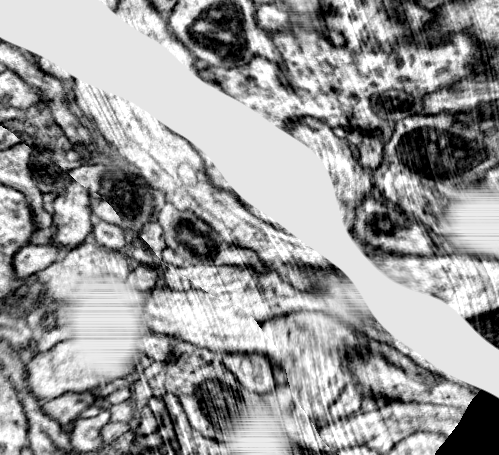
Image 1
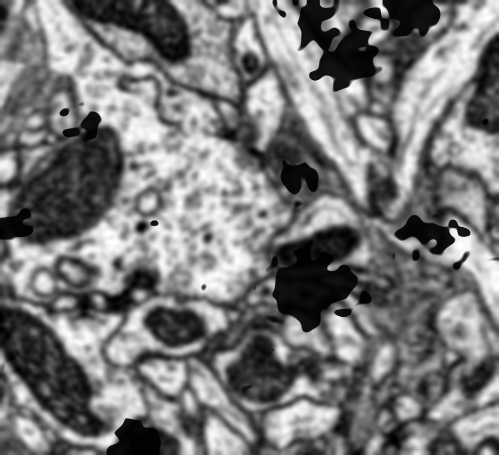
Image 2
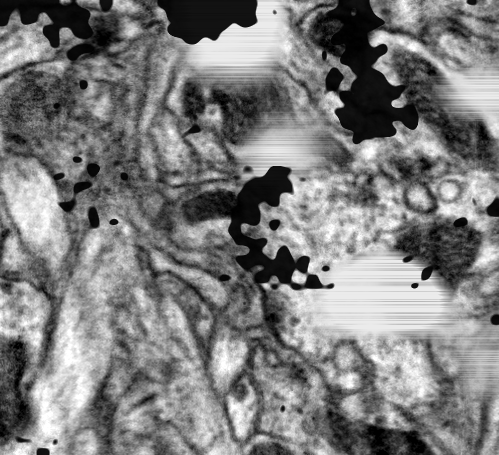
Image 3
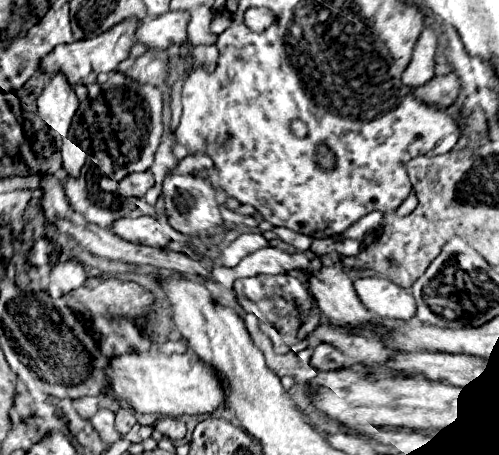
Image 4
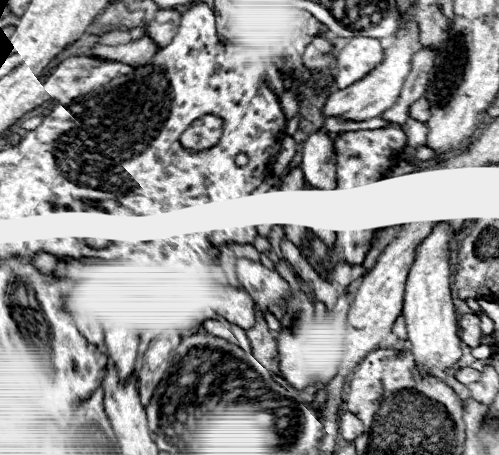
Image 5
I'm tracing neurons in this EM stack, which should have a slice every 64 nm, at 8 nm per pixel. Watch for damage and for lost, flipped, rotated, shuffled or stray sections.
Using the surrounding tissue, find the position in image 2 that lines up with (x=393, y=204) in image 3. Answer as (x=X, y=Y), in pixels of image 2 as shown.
(x=105, y=270)

